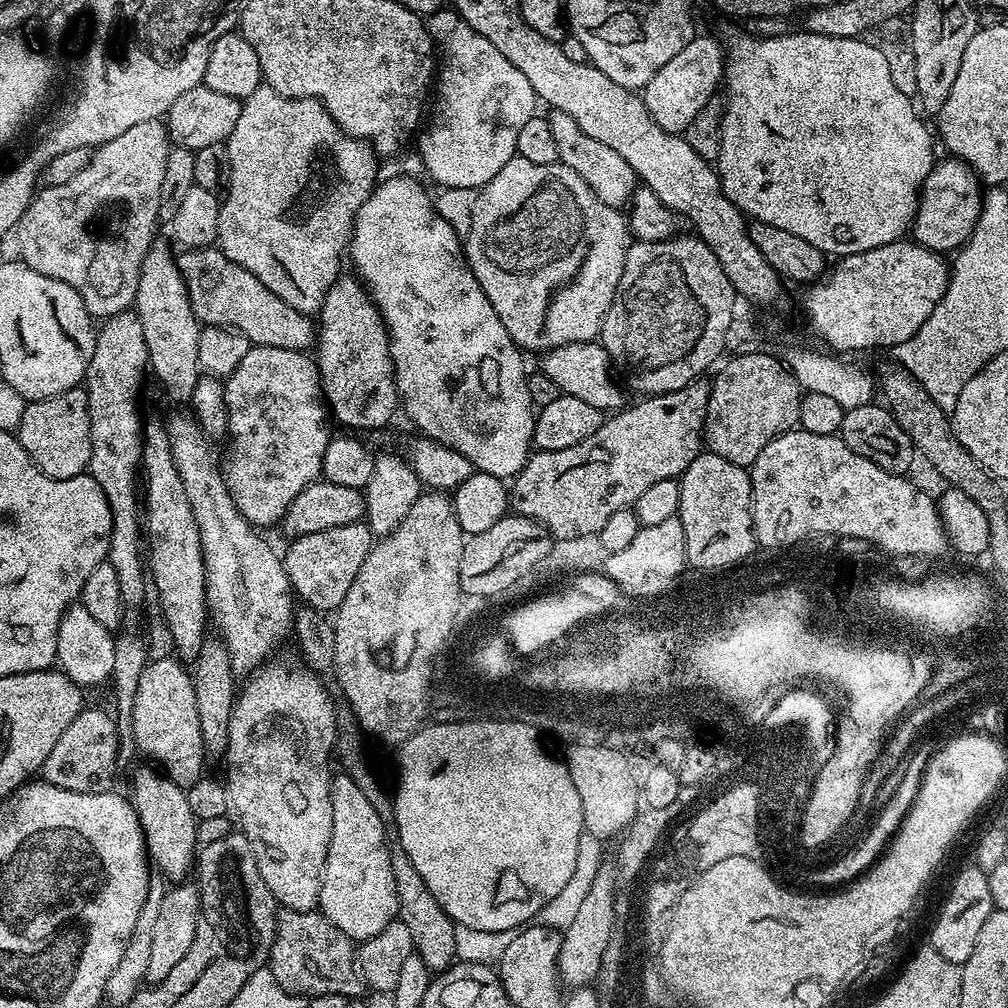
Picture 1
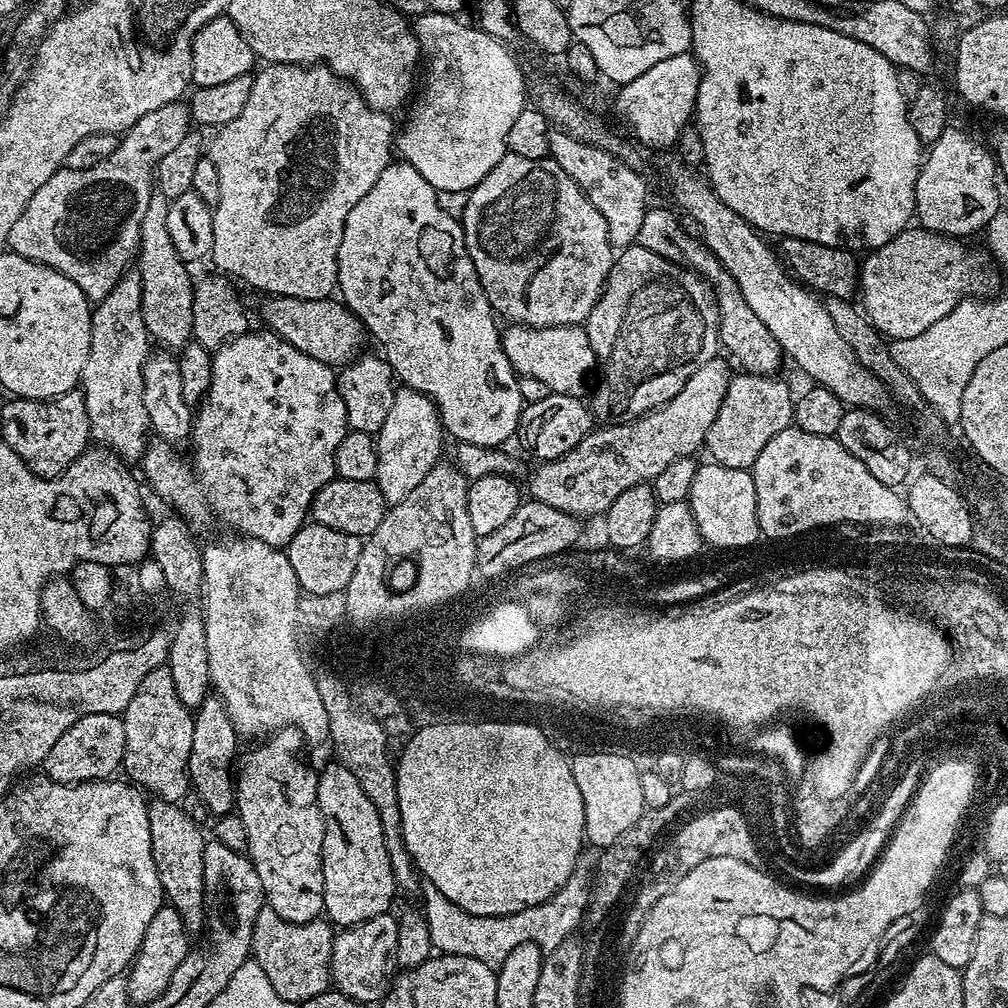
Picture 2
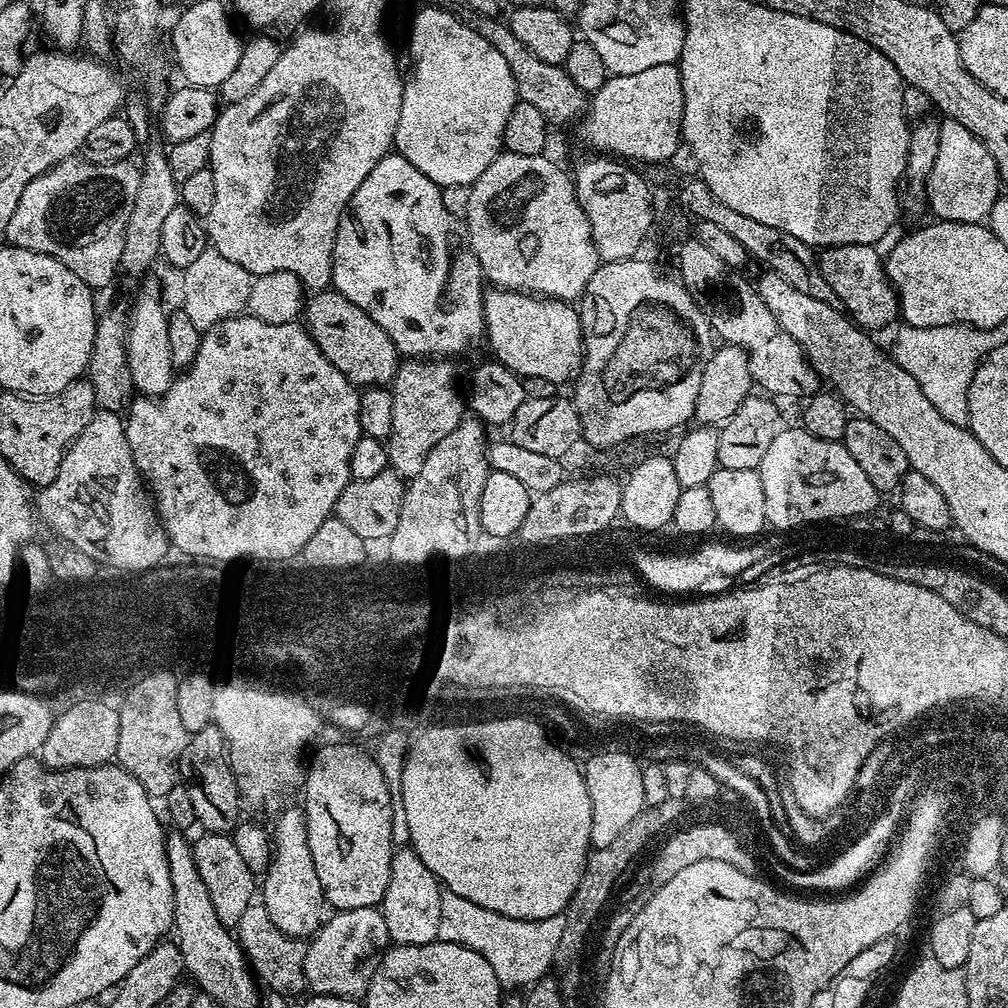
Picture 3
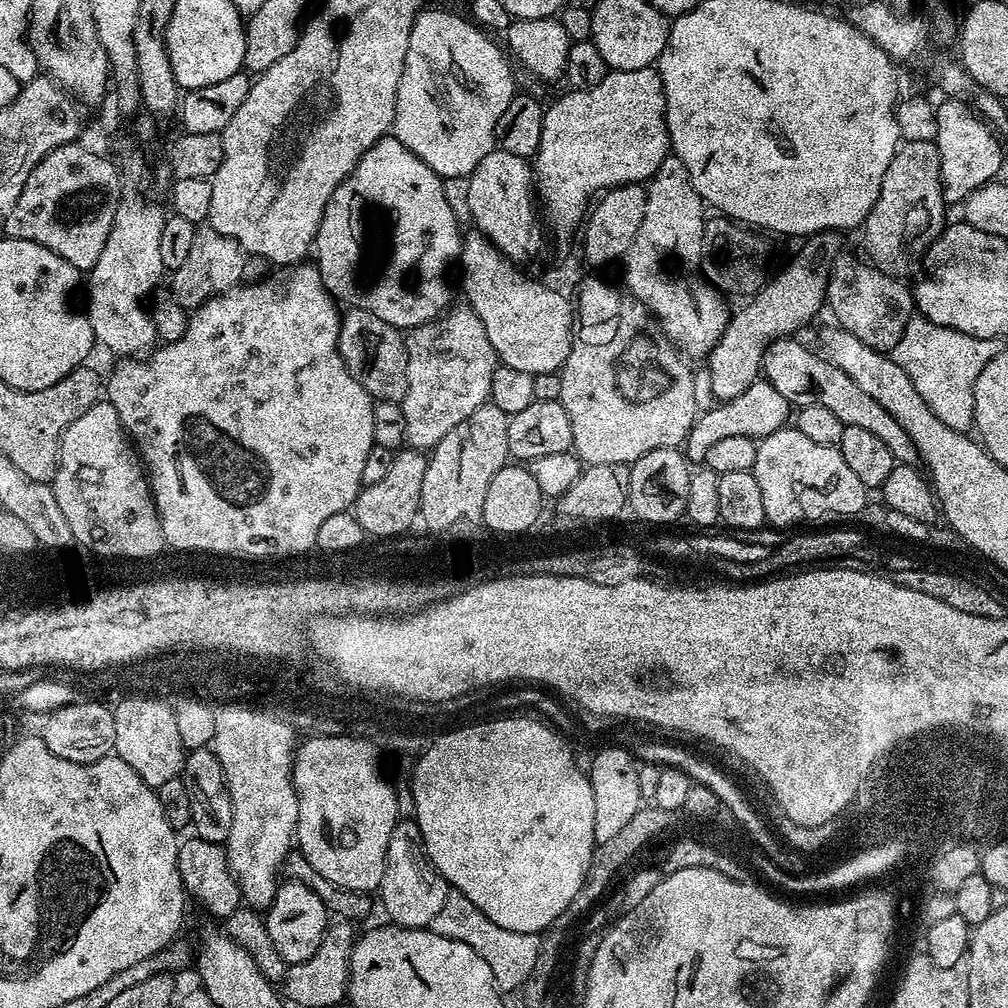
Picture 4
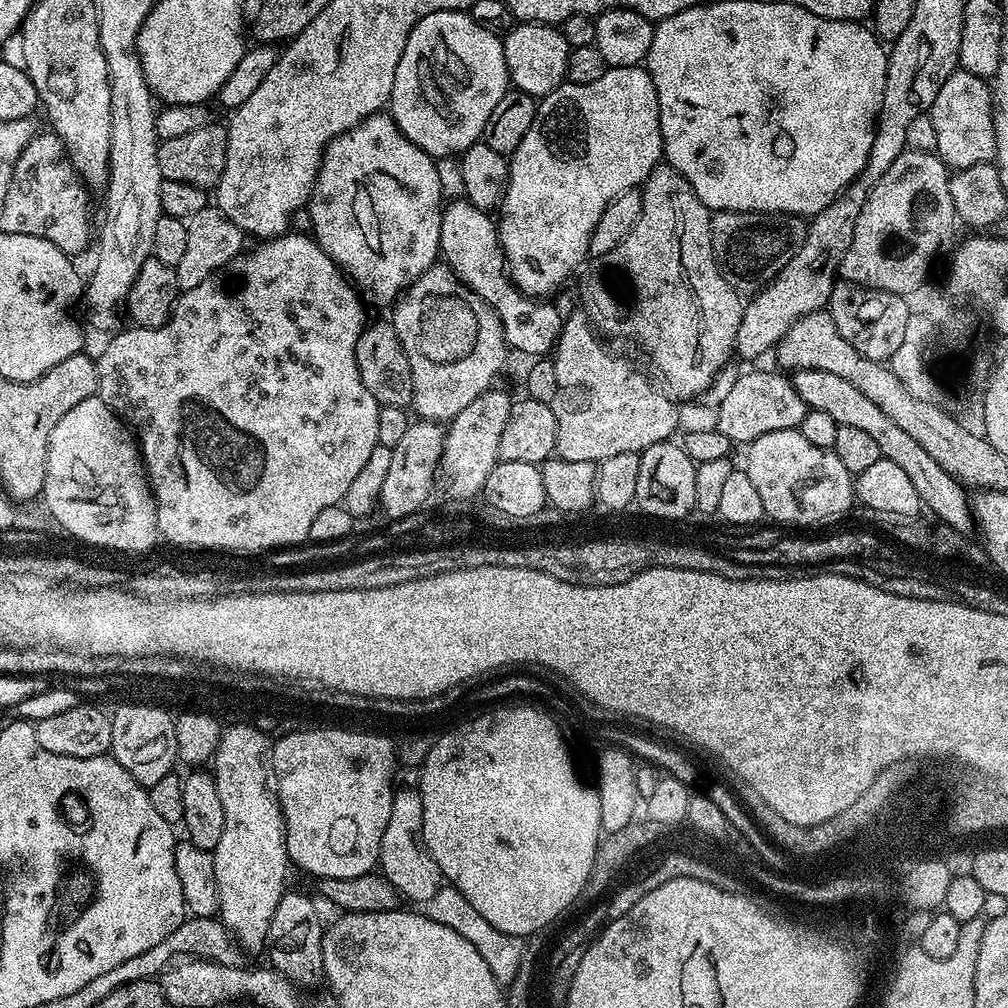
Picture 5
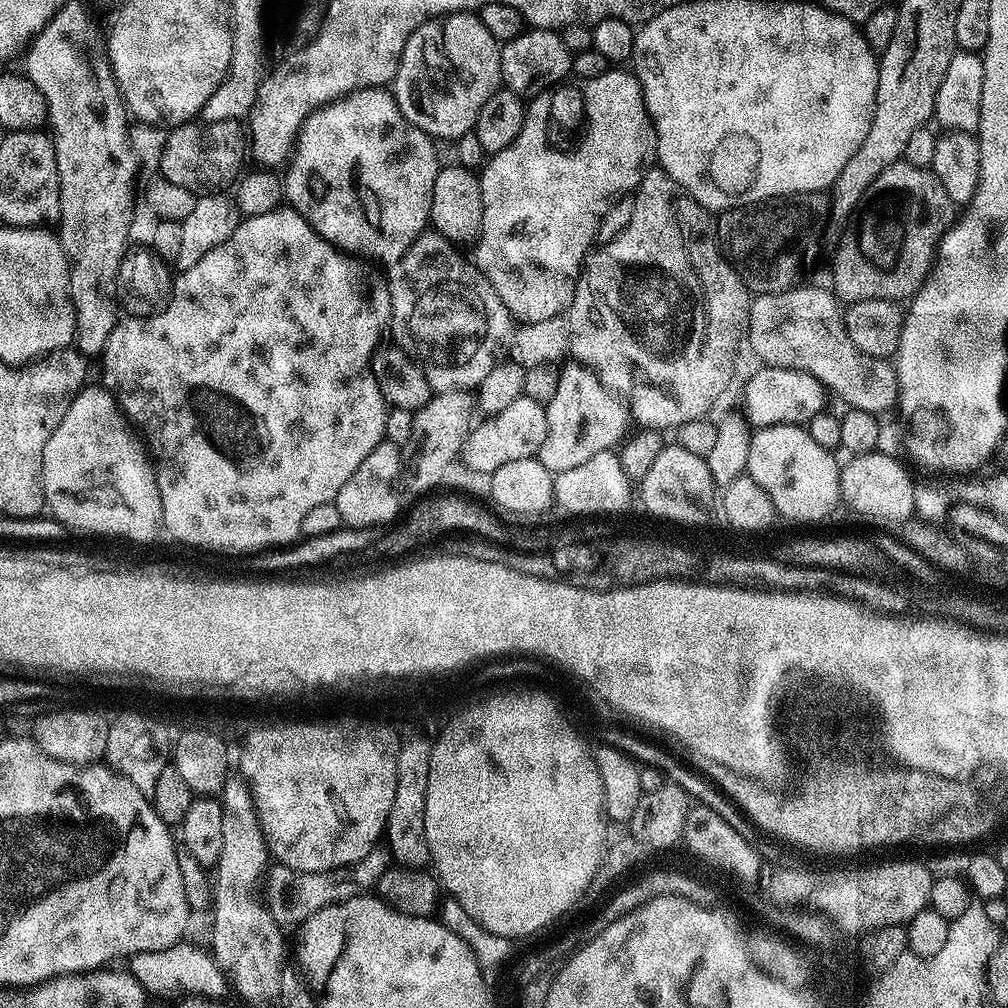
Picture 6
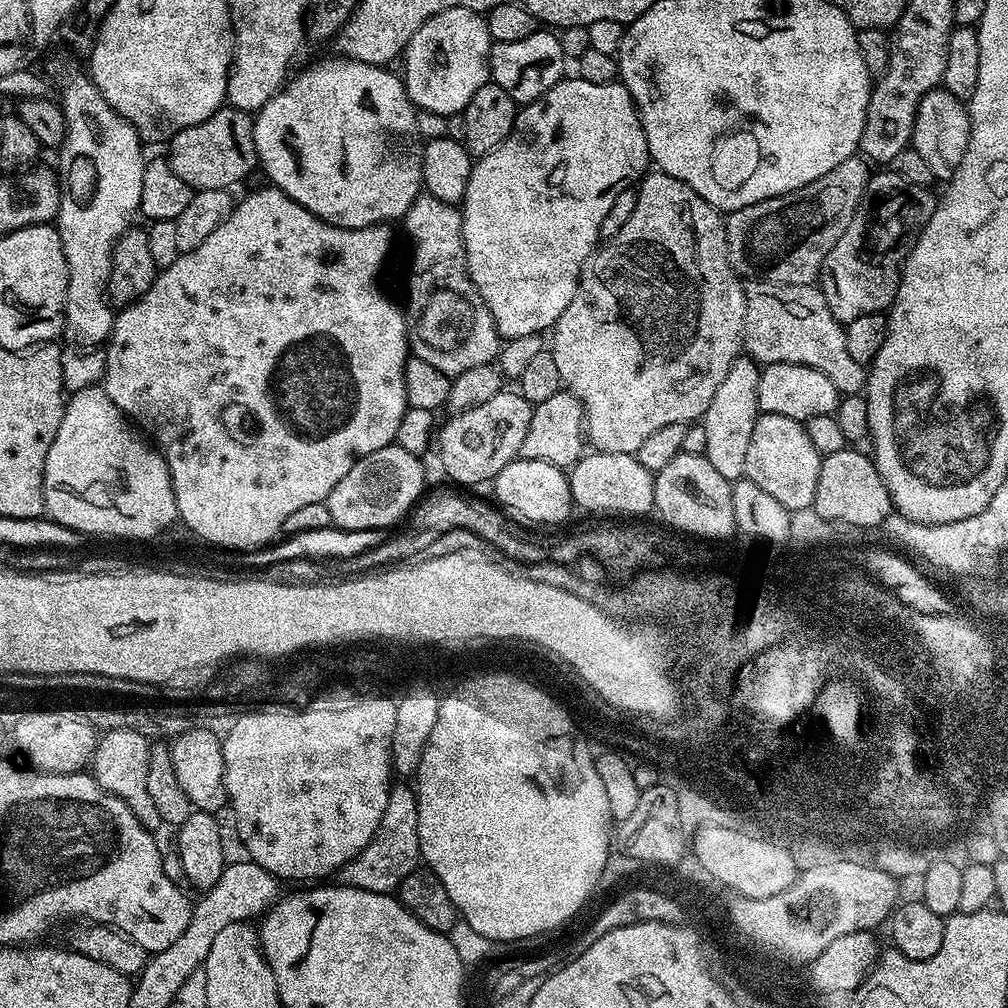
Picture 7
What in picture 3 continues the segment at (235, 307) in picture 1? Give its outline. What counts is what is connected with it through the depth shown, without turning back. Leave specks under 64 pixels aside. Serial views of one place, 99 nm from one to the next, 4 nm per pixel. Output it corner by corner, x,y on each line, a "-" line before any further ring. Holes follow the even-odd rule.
335,290
317,291
311,299
307,301
306,307
302,312
302,320
312,335
322,354
342,374
348,381
357,386
388,386
392,379
396,377
396,370
402,363
401,353
396,351
396,343
350,298
346,298
342,293

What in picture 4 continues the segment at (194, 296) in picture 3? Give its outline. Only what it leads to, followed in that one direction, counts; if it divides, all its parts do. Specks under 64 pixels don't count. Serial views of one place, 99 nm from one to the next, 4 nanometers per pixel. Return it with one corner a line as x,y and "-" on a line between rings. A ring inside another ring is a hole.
211,226
197,227
194,243
190,246
190,255
186,257
186,262
182,262
182,266
171,273
172,296
186,310
199,308
210,298
229,292
245,279
244,259
245,250
234,238
226,238
226,234
220,234

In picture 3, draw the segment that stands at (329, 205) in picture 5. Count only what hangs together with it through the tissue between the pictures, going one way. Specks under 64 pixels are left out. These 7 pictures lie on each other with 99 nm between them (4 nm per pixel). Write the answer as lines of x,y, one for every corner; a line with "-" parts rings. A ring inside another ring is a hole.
399,154
383,156
378,162
378,166
374,166
374,170
370,170
370,174
366,174
366,182
362,182
362,186
358,186
358,190
354,190
354,198
350,198
348,208
340,219
333,246
331,287
346,298
350,298
350,302
354,302
354,306
366,310
366,314
370,314
370,318
374,318
374,322
378,322
378,326
382,326
382,330
386,330
386,334
390,334
390,338
396,343
396,351
408,358
444,358
447,357
444,356
446,354
466,351
479,336
481,339
485,335
484,293
486,290
482,285
480,263
468,241
465,221
459,216
450,214
450,210
446,210
440,190
439,184
430,182
430,178
426,178
426,174
422,174
422,170
410,166
410,162
406,162
404,156

